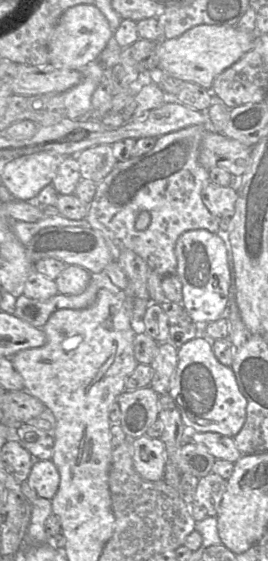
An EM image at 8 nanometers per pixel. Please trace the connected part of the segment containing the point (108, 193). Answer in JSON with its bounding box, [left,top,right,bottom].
[85,124,221,277]

